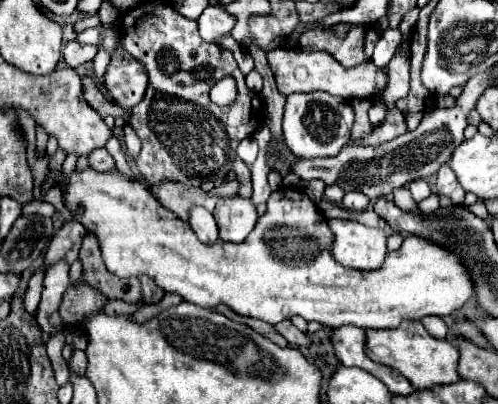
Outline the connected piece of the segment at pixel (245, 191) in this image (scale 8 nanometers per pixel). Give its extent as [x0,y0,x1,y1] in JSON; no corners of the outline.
[233,158,252,198]

